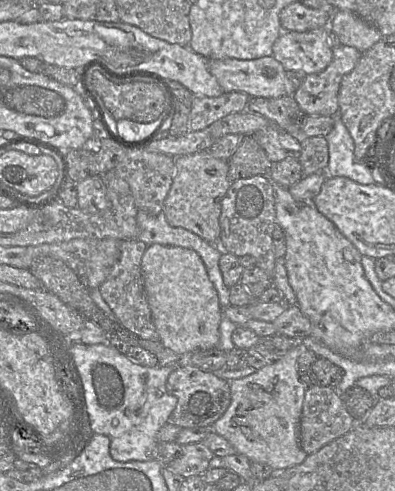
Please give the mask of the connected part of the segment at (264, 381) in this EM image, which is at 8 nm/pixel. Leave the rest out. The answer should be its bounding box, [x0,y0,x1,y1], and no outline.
[213,341,308,471]

